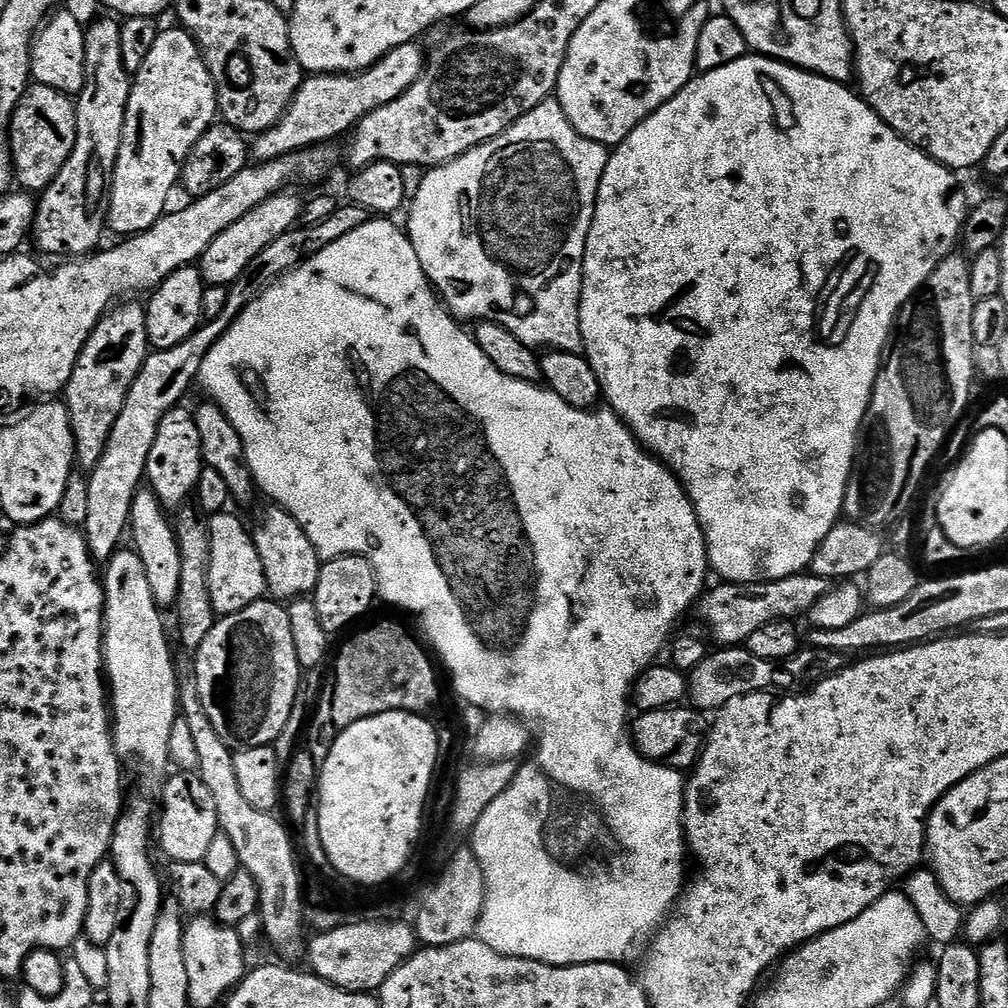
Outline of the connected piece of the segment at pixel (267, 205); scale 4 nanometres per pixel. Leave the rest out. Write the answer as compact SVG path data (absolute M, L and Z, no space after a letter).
M285 190L279 192L277 196L270 197L254 210L250 210L246 218L238 218L234 226L222 230L222 234L218 234L214 242L210 242L210 246L201 254L198 261L200 275L204 277L205 285L227 286L232 284L234 278L238 278L238 274L246 270L246 265L252 259L258 258L258 253L266 250L266 246L270 246L274 238L278 238L278 234L286 234L290 229L297 227L302 200L291 196L292 194L291 191Z

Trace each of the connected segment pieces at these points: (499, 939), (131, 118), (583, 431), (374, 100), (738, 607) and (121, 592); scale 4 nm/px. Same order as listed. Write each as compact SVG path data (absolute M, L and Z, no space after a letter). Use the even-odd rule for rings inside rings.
M576 684L573 688L564 688L561 692L554 693L552 700L544 704L544 729L541 730L540 736L538 732L536 757L533 760L525 759L517 767L514 782L510 782L510 786L502 790L502 794L498 794L498 798L494 798L490 806L486 806L482 818L478 818L475 828L470 833L472 839L470 848L475 852L482 866L482 874L486 878L486 902L482 918L476 927L476 936L486 946L490 946L490 950L503 956L537 960L543 964L557 966L624 962L628 951L639 940L647 941L677 907L686 888L684 859L689 859L690 856L688 841L684 834L686 776L679 768L667 768L650 762L636 749L630 731L628 708L630 712L629 701L628 704L624 701L624 692L616 684Z
M182 26L175 27L165 27L160 31L146 62L142 62L142 66L131 77L132 89L126 106L126 122L122 126L122 146L118 150L112 183L108 185L106 224L120 238L131 238L150 230L165 215L169 207L168 199L171 198L172 191L178 188L182 165L192 153L194 142L198 142L198 138L202 138L202 134L206 134L206 130L218 120L216 84L200 54L196 39Z
M369 218L365 224L358 226L358 230L350 230L350 234L338 238L338 242L330 242L330 246L326 246L326 250L313 254L310 259L298 265L293 272L281 276L257 300L248 303L246 310L242 310L242 314L232 323L230 330L226 330L226 334L218 342L214 342L210 354L206 354L206 362L202 362L202 370L198 377L199 387L202 386L208 391L207 399L211 403L217 404L224 412L225 418L234 426L234 430L238 430L244 447L243 461L252 474L255 487L259 491L261 488L269 496L267 499L271 503L285 508L296 519L298 526L302 526L302 530L306 530L306 538L310 538L321 561L333 560L339 556L368 557L376 575L379 599L385 600L388 604L397 604L398 607L420 616L429 638L432 639L433 646L436 647L437 654L444 659L444 664L448 667L449 674L452 675L452 684L456 687L457 694L464 699L462 701L465 705L475 705L477 702L485 702L484 700L508 700L507 711L517 718L524 718L527 717L528 712L528 680L636 681L645 670L657 663L659 656L656 655L664 647L666 647L665 649L669 647L670 641L677 631L676 623L691 608L693 611L694 605L701 599L702 593L709 583L707 580L708 576L710 577L710 569L704 531L698 522L696 508L688 500L684 485L661 460L657 460L652 453L647 452L640 445L634 433L628 429L628 425L611 408L607 406L600 406L595 410L575 408L570 406L570 402L562 402L562 398L558 398L558 394L554 394L546 386L522 382L518 378L510 378L506 374L502 374L502 370L498 370L494 366L494 362L490 362L490 358L486 358L486 354L482 354L473 333L471 331L463 332L460 329L463 328L461 321L444 307L436 289L428 281L428 275L422 270L422 262L418 262L418 254L414 254L414 246L410 242L407 231L401 225L399 228L398 225L391 224L392 222L388 218Z
M416 42L398 46L377 64L361 72L322 72L309 75L300 83L290 106L276 125L259 133L251 141L251 159L265 164L274 158L312 148L316 144L339 141L339 136L347 137L360 120L366 118L366 114L402 98L402 94L410 90L410 86L424 72L426 52L420 46Z
M801 574L771 580L765 584L730 584L727 582L717 583L717 588L709 587L703 593L698 604L700 616L708 623L712 636L720 646L740 646L759 630L766 626L766 622L775 620L795 621L796 616L807 617L808 611L827 594L830 587L829 581L823 580L820 576ZM712 588L712 589L711 589Z
M121 547L109 558L102 583L104 670L110 689L112 741L121 761L136 764L144 776L163 777L164 768L169 767L170 729L178 719L178 675L172 665L162 612L146 579L146 566L131 547Z

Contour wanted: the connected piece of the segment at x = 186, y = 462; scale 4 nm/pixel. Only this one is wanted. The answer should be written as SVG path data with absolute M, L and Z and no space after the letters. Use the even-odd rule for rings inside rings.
M177 406L158 422L158 438L154 438L154 446L150 446L150 458L148 459L148 470L146 473L147 487L155 496L160 499L160 503L165 509L176 510L189 503L190 497L195 493L198 486L198 478L202 470L206 467L202 458L202 446L198 442L198 426L196 417L191 411L188 412L184 406Z

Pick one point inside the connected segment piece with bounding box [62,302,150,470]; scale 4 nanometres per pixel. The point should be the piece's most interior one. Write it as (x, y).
(111, 358)

